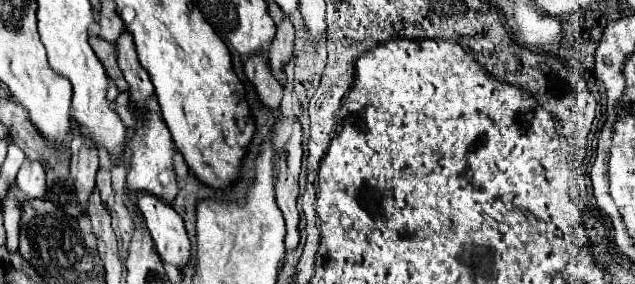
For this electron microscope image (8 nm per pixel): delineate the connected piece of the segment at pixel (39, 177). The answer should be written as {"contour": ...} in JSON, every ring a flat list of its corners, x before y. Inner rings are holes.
{"contour":[[29,161,23,163,17,175,17,187,21,189,23,195,27,197,43,197,45,195,45,171,39,161]]}

